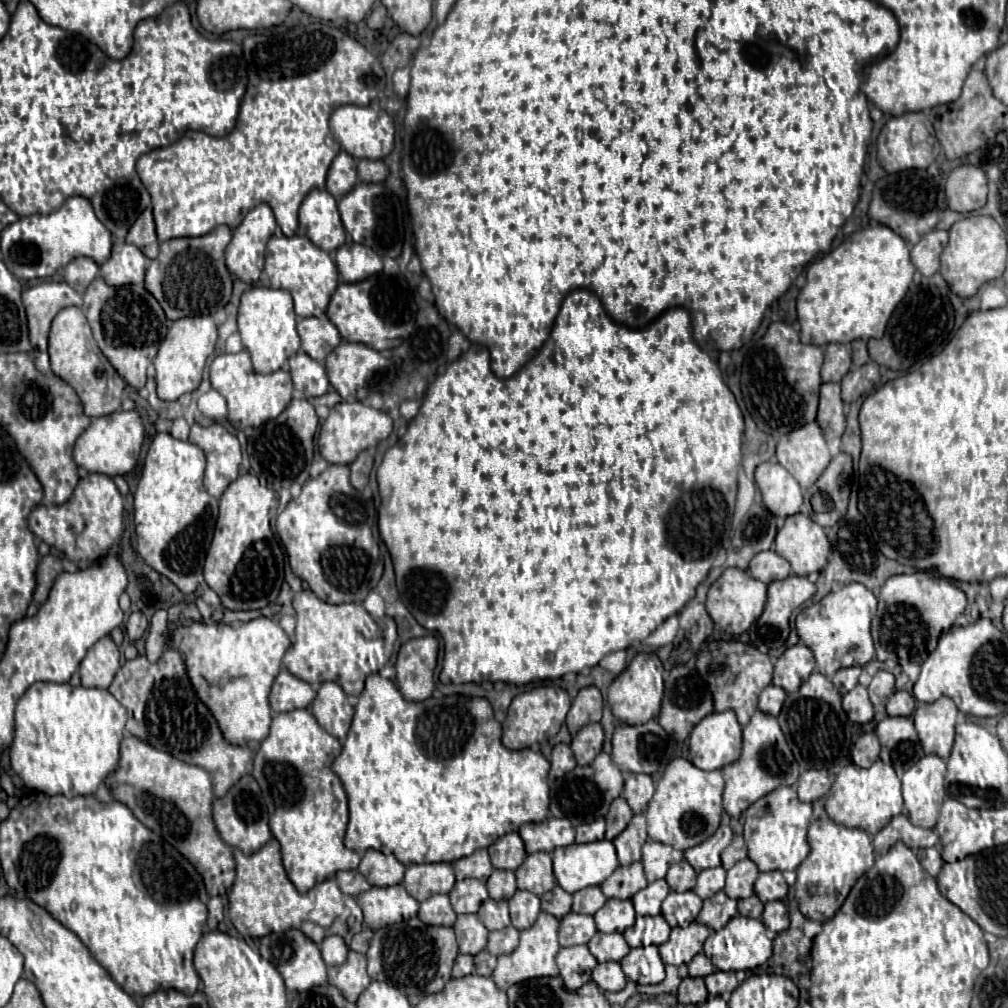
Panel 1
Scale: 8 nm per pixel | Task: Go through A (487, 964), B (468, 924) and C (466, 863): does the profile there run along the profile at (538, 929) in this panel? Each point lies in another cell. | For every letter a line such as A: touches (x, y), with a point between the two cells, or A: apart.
A: touches (494, 967)
B: apart
C: apart

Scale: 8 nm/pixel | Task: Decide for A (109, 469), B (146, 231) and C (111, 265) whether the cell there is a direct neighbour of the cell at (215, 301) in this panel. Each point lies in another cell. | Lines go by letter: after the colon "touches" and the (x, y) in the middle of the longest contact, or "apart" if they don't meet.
A: apart
B: touches (157, 254)
C: touches (145, 271)

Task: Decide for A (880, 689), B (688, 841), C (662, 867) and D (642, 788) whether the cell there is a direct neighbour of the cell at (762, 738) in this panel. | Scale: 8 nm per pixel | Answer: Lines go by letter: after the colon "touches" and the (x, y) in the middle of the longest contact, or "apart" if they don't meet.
A: apart
B: touches (723, 790)
C: apart
D: apart

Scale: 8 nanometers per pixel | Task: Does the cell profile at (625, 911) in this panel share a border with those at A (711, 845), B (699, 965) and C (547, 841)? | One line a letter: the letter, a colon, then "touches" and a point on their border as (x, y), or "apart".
A: apart
B: apart
C: apart

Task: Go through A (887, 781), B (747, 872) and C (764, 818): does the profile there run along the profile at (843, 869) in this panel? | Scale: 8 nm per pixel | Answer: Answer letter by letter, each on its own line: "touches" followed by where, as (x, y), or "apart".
A: touches (845, 825)
B: apart
C: touches (807, 831)

